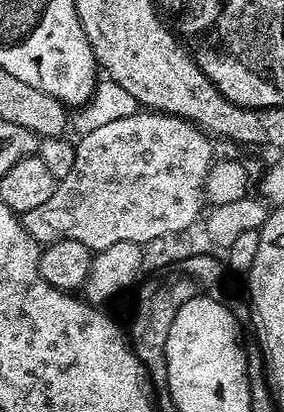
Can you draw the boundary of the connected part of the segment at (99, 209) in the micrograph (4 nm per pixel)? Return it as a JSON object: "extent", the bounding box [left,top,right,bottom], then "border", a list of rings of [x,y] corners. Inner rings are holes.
{"extent":[20,110,215,253],"border":[[[138,110],[131,114],[130,117],[118,118],[113,122],[108,122],[105,126],[82,135],[76,141],[75,162],[72,163],[71,170],[68,171],[66,177],[58,179],[57,189],[51,194],[51,198],[47,198],[47,202],[35,206],[35,210],[20,213],[21,224],[27,230],[27,234],[31,234],[31,238],[37,240],[38,245],[53,244],[59,239],[74,240],[75,242],[83,242],[83,246],[87,246],[94,253],[102,252],[107,246],[115,246],[115,242],[135,242],[136,244],[145,245],[153,238],[159,238],[160,235],[169,235],[172,232],[184,232],[192,229],[192,224],[197,219],[198,223],[203,216],[201,204],[206,203],[205,179],[210,166],[215,162],[212,143],[214,144],[214,141],[196,124],[183,119],[182,116],[171,116],[156,110]]]}

